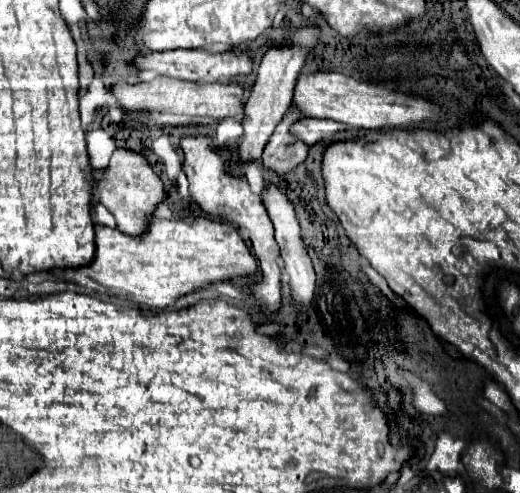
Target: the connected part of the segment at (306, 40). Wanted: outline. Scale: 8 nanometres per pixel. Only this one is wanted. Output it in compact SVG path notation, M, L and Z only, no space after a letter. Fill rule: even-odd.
M310 24L310 26L302 26L296 30L290 30L290 38L292 38L292 46L288 48L272 48L266 52L266 56L260 62L260 70L258 70L258 80L252 88L252 94L248 98L248 104L244 106L244 136L242 136L242 144L238 146L238 156L240 162L250 162L250 160L258 160L262 156L262 150L268 142L268 138L272 136L274 126L282 120L284 112L290 108L292 96L294 96L294 84L296 78L306 62L306 54L308 50L316 44L320 36L320 30Z

